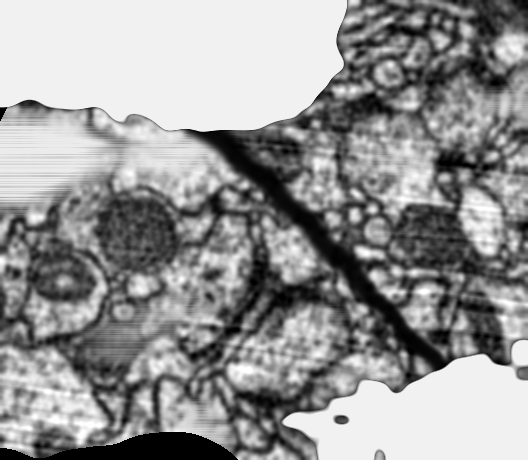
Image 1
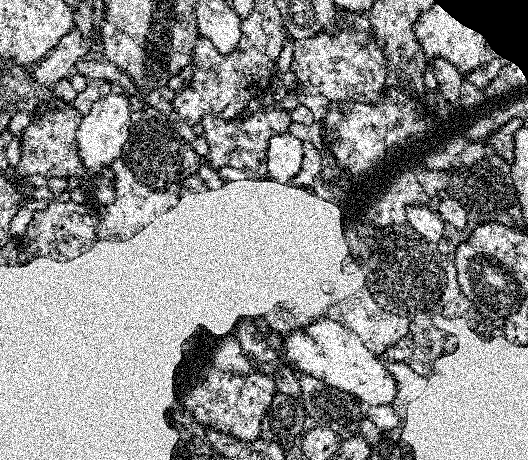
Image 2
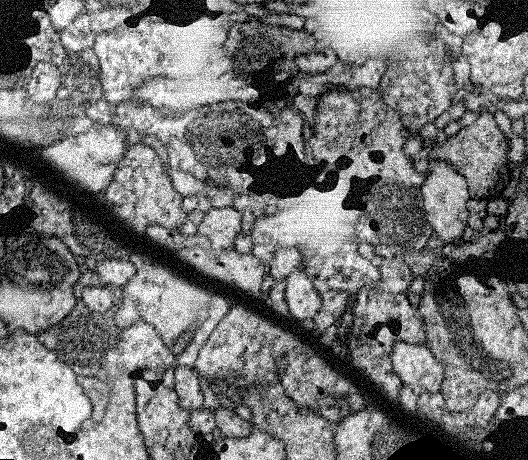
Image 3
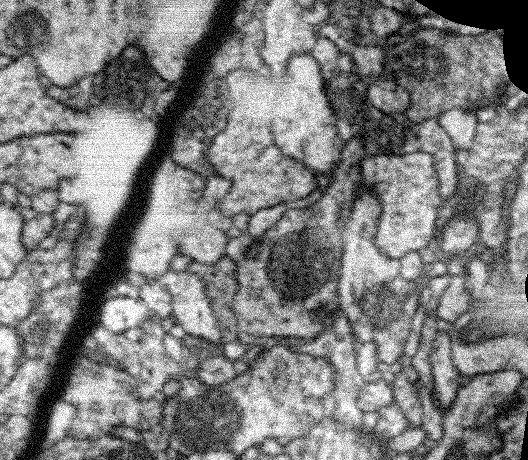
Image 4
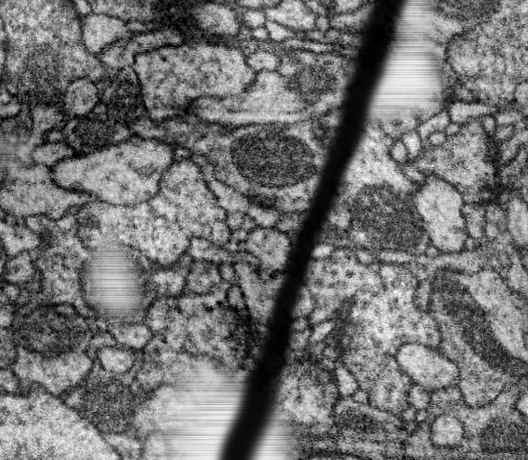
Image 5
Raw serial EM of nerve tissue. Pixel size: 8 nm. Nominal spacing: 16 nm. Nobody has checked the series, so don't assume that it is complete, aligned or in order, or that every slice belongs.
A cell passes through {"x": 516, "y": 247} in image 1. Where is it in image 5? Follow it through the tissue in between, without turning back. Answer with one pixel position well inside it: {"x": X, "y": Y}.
{"x": 476, "y": 216}

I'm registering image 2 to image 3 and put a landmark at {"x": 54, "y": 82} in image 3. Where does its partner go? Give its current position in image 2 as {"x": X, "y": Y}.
{"x": 311, "y": 436}

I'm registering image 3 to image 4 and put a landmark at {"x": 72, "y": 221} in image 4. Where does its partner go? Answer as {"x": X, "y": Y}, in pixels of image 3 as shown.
{"x": 220, "y": 393}

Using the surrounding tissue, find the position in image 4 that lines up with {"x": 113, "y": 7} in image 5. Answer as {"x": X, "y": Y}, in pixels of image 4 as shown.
{"x": 482, "y": 143}

